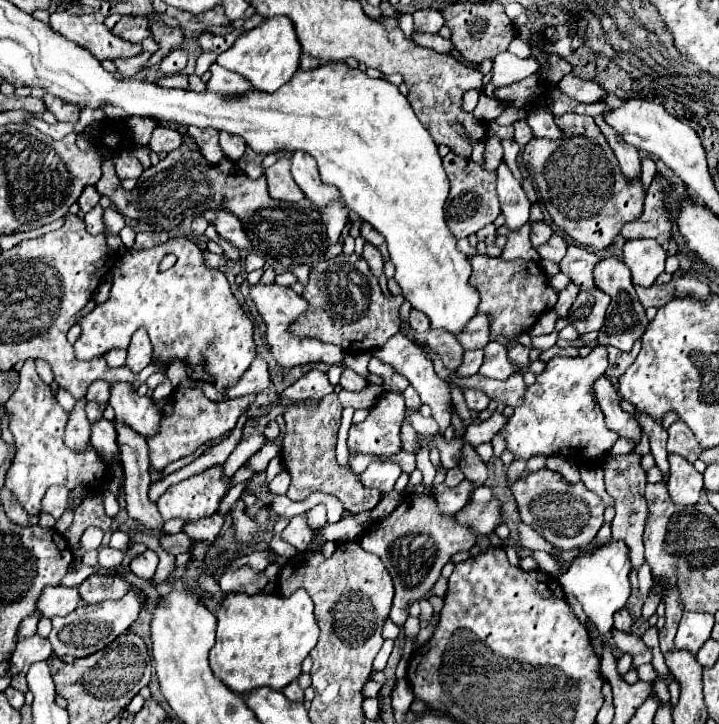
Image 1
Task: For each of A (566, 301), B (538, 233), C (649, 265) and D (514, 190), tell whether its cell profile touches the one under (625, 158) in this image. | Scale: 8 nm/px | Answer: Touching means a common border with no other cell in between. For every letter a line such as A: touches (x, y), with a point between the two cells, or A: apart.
A: apart
B: apart
C: apart
D: apart

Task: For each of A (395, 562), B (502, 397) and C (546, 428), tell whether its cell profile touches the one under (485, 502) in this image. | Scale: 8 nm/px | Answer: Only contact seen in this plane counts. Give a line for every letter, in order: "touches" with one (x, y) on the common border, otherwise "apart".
A: touches (464, 525)
B: apart
C: apart

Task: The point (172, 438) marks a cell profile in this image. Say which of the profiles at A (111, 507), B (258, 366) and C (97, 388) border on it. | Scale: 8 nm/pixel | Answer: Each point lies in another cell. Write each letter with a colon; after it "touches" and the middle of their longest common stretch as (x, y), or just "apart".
A: apart
B: touches (242, 395)
C: apart

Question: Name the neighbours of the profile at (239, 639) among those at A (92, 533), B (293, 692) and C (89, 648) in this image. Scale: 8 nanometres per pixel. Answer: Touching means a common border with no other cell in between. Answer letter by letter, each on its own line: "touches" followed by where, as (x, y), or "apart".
A: apart
B: touches (288, 683)
C: apart

